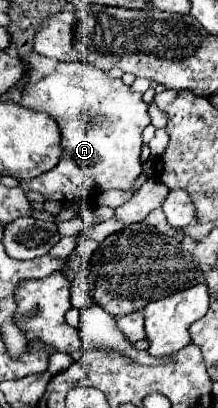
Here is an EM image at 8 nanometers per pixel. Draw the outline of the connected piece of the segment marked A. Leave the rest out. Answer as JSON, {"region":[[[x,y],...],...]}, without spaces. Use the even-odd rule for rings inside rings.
{"region":[[[58,62],[56,70],[48,76],[44,76],[36,84],[26,84],[24,90],[20,92],[18,104],[24,108],[30,108],[34,112],[44,112],[58,120],[56,124],[60,126],[60,136],[62,136],[62,158],[60,162],[46,174],[34,180],[22,180],[20,186],[24,192],[40,192],[48,200],[58,200],[62,198],[66,202],[72,200],[86,201],[96,194],[102,194],[106,190],[128,190],[136,176],[142,172],[142,162],[140,162],[140,144],[142,144],[142,130],[150,124],[148,116],[148,104],[142,100],[142,94],[132,92],[122,80],[110,78],[106,72],[94,68],[90,62]],[[82,112],[88,114],[98,114],[100,122],[98,126],[86,126],[82,120]]]}

